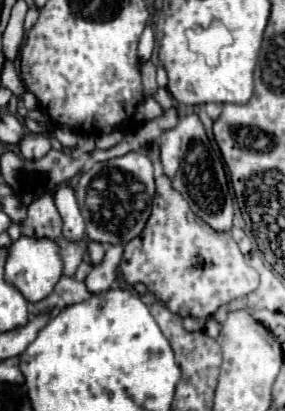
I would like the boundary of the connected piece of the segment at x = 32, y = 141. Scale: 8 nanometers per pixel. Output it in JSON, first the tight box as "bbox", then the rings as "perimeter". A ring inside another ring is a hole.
{"bbox":[20,134,50,158],"perimeter":[[[24,134],[24,138],[20,140],[20,152],[24,158],[42,158],[50,152],[50,140],[42,134]]]}

